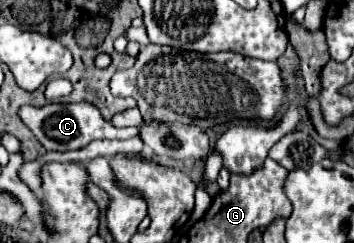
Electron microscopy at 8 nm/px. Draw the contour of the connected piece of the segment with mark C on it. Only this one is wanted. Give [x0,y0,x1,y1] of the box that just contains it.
[20,101,138,151]

